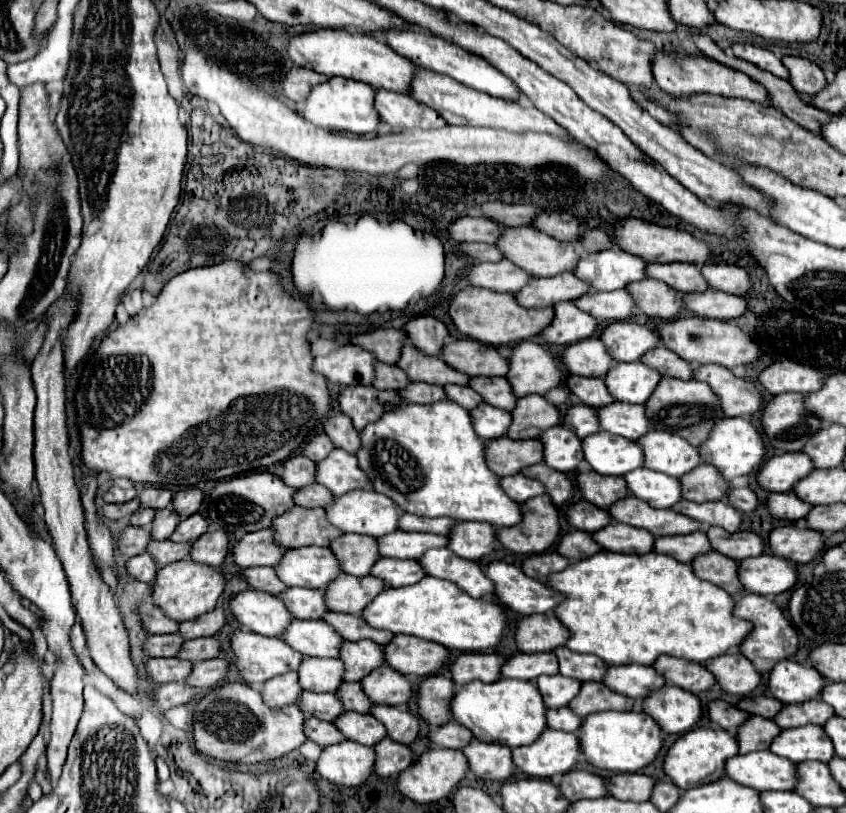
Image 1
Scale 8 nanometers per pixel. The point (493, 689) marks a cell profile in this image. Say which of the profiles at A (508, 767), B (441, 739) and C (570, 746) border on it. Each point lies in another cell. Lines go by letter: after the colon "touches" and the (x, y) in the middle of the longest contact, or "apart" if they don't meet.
A: touches (493, 743)
B: touches (465, 727)
C: touches (533, 741)

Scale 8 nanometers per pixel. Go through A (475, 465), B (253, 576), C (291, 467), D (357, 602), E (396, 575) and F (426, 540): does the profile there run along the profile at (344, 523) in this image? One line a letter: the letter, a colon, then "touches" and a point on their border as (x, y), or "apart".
A: touches (389, 497)
B: apart
C: apart
D: apart
E: apart
F: touches (388, 533)

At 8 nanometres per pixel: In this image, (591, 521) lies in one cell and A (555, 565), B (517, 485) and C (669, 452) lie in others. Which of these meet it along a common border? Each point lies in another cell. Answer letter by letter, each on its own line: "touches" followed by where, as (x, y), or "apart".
A: apart
B: apart
C: apart

